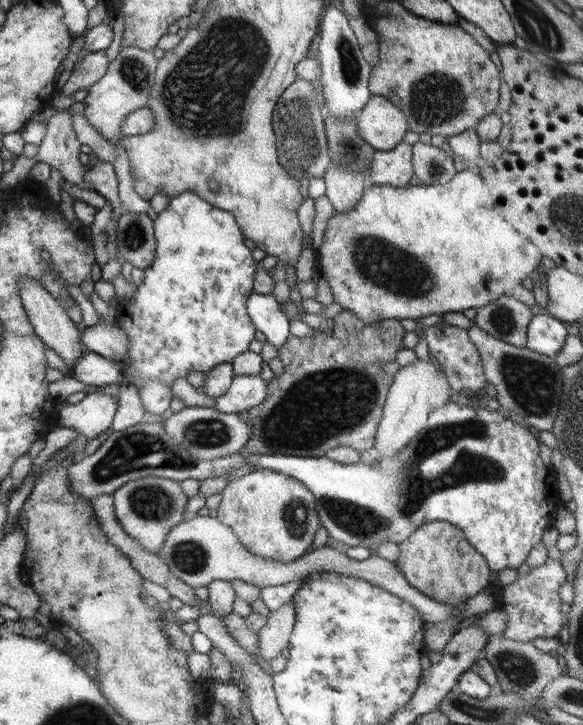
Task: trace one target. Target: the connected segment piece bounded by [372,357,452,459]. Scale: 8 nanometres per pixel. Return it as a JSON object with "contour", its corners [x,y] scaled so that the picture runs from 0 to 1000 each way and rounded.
{"contour":[[[739,492],[738,498],[719,497],[686,508],[674,520],[674,530],[667,537],[662,557],[657,563],[657,574],[645,597],[642,612],[643,630],[671,630],[690,621],[695,614],[729,590],[734,574],[744,564],[756,563],[775,549],[775,535],[768,530],[767,520],[748,498]]]}

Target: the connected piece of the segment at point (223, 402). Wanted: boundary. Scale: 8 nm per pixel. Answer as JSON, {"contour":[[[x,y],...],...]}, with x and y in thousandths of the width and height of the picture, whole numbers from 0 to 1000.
{"contour":[[[446,517],[401,519],[395,537],[369,552],[369,564],[383,571],[408,572],[449,557],[458,531]]]}

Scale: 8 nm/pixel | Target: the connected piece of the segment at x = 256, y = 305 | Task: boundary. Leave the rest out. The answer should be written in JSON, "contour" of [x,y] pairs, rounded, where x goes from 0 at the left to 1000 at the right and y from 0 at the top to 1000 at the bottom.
{"contour":[[[432,404],[422,412],[422,430],[439,455],[449,459],[470,480],[484,483],[497,463],[497,440],[487,433],[470,407]]]}

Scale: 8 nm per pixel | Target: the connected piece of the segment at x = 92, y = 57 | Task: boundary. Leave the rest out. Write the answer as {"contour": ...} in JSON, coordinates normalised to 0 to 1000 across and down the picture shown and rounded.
{"contour":[[[180,69],[148,72],[144,79],[130,87],[125,101],[101,127],[110,132],[123,134],[137,123],[153,124],[182,102],[185,90],[187,84]]]}

